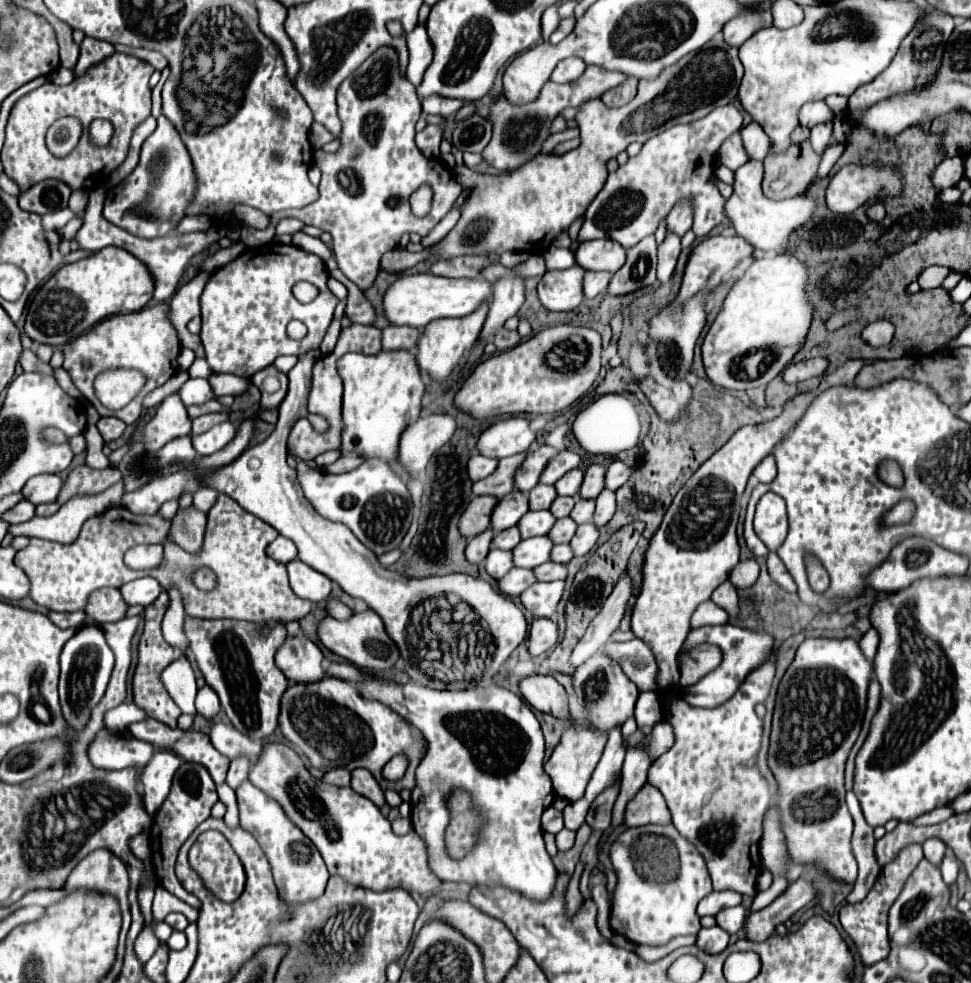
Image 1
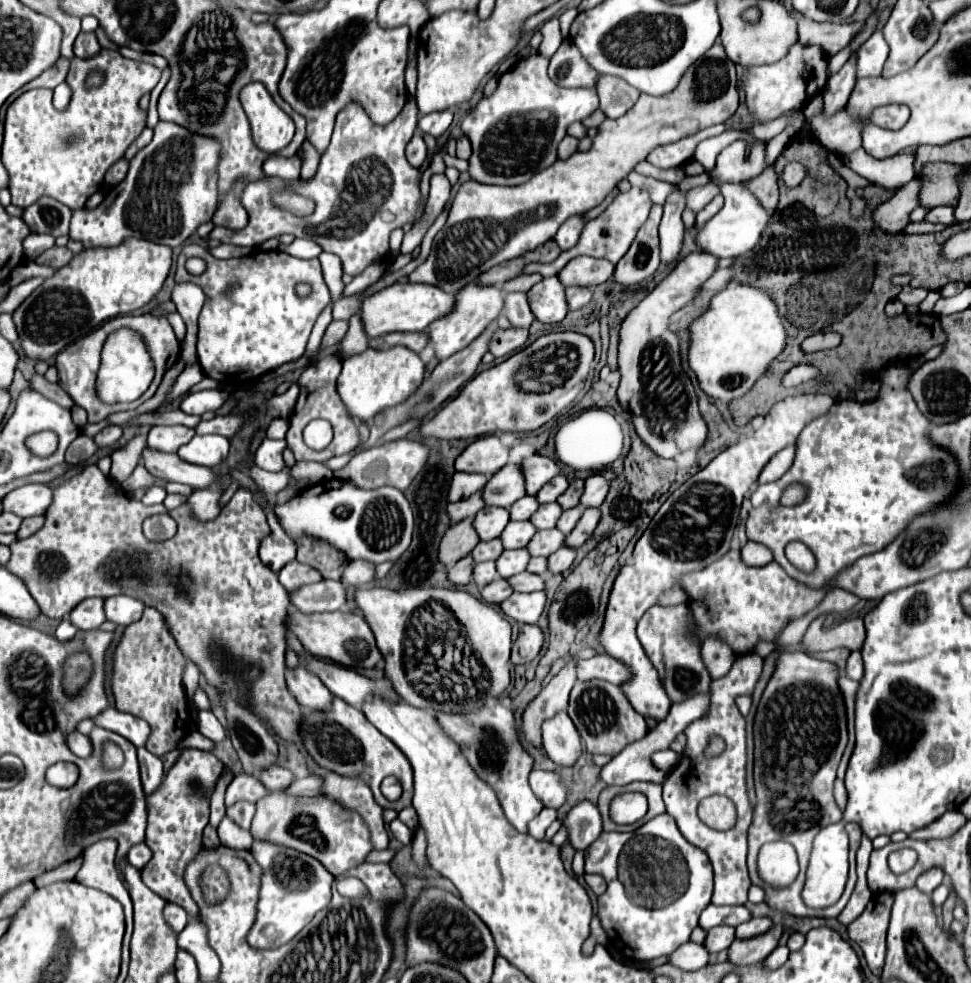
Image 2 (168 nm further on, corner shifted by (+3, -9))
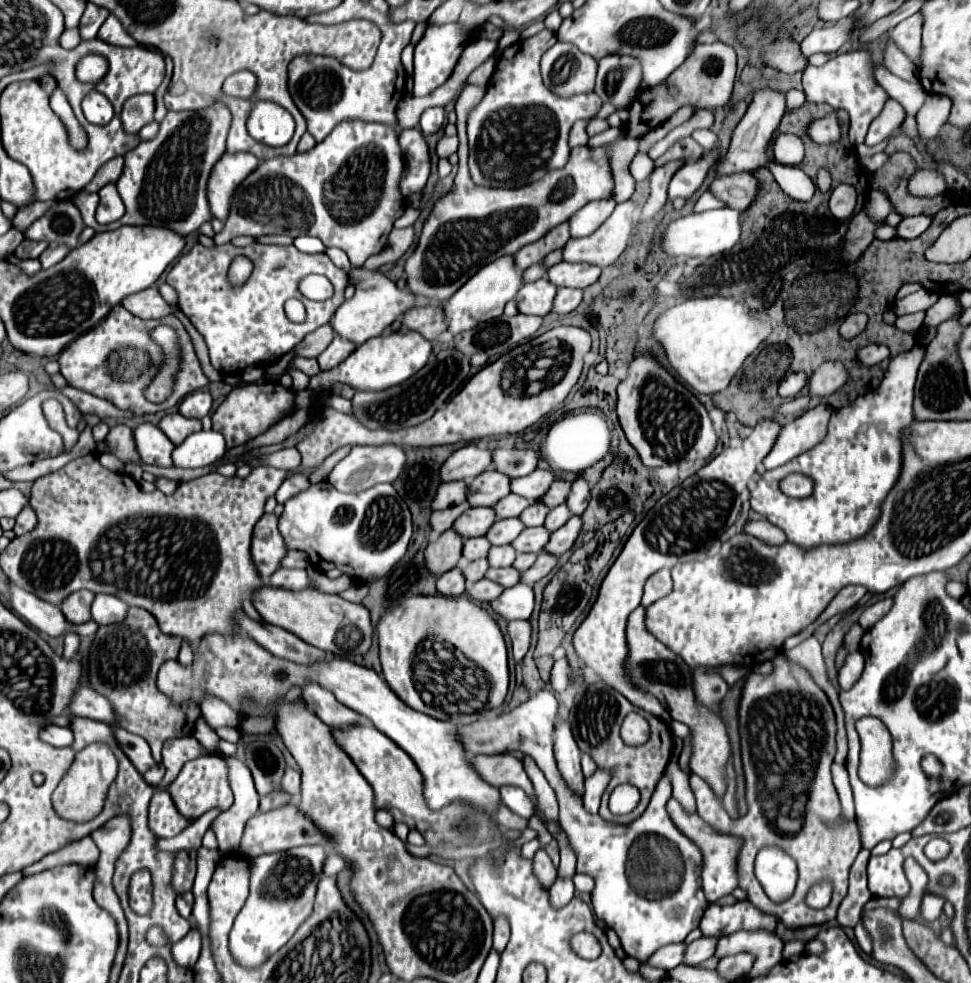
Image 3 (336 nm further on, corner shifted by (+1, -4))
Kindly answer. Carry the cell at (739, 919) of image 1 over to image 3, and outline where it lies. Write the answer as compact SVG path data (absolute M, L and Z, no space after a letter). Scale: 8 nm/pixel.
M700 937L700 939L696 939L686 949L686 963L688 965L704 963L706 959L710 959L714 955L716 943L718 943L718 937Z

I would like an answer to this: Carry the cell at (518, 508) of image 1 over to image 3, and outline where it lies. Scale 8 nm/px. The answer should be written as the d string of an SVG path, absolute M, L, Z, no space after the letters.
M470 507L460 519L456 519L454 529L462 537L482 537L488 533L492 523L496 521L496 513L490 507Z

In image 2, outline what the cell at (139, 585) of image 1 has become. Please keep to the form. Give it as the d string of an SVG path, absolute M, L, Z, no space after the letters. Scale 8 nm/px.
M112 596L112 598L104 600L106 620L110 620L118 626L128 626L128 624L140 620L144 608L146 606L140 600L134 600L130 596Z

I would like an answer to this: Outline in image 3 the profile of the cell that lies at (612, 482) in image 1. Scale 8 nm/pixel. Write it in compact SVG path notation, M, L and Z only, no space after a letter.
M580 475L574 483L572 483L572 491L566 499L566 505L570 507L572 515L582 515L588 507L588 499L590 499L590 483Z

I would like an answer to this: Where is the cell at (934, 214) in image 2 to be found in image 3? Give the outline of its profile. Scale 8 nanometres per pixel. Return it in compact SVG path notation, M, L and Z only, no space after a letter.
M918 215L918 217L902 219L900 225L898 225L898 237L902 237L902 239L914 239L920 233L924 233L924 229L928 229L932 221L934 221L932 215Z

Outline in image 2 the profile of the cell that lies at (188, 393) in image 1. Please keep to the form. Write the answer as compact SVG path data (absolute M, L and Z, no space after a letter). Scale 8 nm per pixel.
M200 390L200 392L190 392L182 398L180 410L186 414L202 416L204 412L214 412L218 410L224 400L228 398L228 392L224 390Z

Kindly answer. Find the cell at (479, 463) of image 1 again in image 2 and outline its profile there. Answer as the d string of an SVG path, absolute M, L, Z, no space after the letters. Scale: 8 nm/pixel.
M456 472L452 482L450 482L450 490L448 490L448 502L458 502L462 498L472 496L474 492L480 492L486 484L486 476L484 474L462 474Z

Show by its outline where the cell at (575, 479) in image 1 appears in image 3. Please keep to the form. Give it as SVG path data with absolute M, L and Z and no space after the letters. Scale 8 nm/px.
M538 469L538 471L530 473L528 477L512 479L512 493L522 495L530 501L538 501L554 481L556 481L556 475L552 471Z

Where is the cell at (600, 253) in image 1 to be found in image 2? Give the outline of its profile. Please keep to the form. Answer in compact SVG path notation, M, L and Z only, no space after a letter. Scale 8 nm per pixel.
M578 256L570 260L560 272L558 280L564 286L584 286L594 288L602 282L606 282L614 274L614 264L608 260L596 260L590 256Z

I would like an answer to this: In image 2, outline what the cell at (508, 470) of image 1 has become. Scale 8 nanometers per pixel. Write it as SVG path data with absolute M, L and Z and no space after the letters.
M478 492L478 494L474 494L474 496L466 498L466 500L448 504L446 512L448 512L448 516L450 516L450 522L454 524L454 522L460 522L460 520L464 520L464 518L472 518L478 510L482 510L482 506L484 506L484 500L482 500L482 496L480 496L480 492Z

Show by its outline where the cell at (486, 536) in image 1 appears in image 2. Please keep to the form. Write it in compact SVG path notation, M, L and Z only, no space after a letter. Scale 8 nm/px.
M466 556L448 568L448 580L454 586L466 586L472 580L472 560Z

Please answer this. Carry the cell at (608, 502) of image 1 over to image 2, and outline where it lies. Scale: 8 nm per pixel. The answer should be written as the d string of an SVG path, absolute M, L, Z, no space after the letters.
M588 508L588 510L584 510L584 514L582 514L582 518L578 520L576 528L566 536L564 546L574 548L574 550L580 548L580 546L592 536L596 524L598 524L598 508Z

